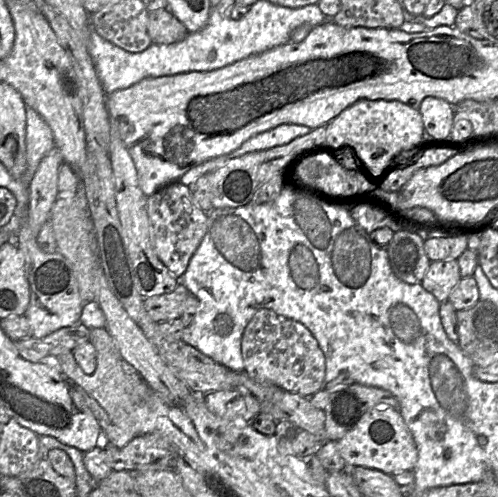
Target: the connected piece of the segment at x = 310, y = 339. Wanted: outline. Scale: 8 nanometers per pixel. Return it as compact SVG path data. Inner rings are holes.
M259 310L247 324L241 341L244 371L261 383L310 398L325 385L325 355L313 334L301 323L272 310Z

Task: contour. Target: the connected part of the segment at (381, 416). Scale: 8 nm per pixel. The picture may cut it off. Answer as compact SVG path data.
M391 406L375 407L336 444L339 454L347 464L370 468L390 475L413 471L418 459L418 448L411 430L399 409Z

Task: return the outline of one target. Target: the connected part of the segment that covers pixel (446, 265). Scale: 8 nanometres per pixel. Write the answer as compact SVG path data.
M447 259L432 262L420 284L442 303L461 279L457 260Z

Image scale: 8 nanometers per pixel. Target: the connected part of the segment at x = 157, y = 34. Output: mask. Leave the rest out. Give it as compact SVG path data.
M169 9L149 12L148 35L153 44L173 44L183 40L188 31Z

